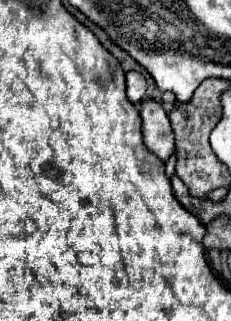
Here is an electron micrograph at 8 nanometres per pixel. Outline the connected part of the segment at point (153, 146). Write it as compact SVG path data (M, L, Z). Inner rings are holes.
M148 99L142 103L140 117L142 117L142 133L146 147L152 153L156 153L162 161L166 161L174 153L174 131L168 113L164 111L162 103Z

